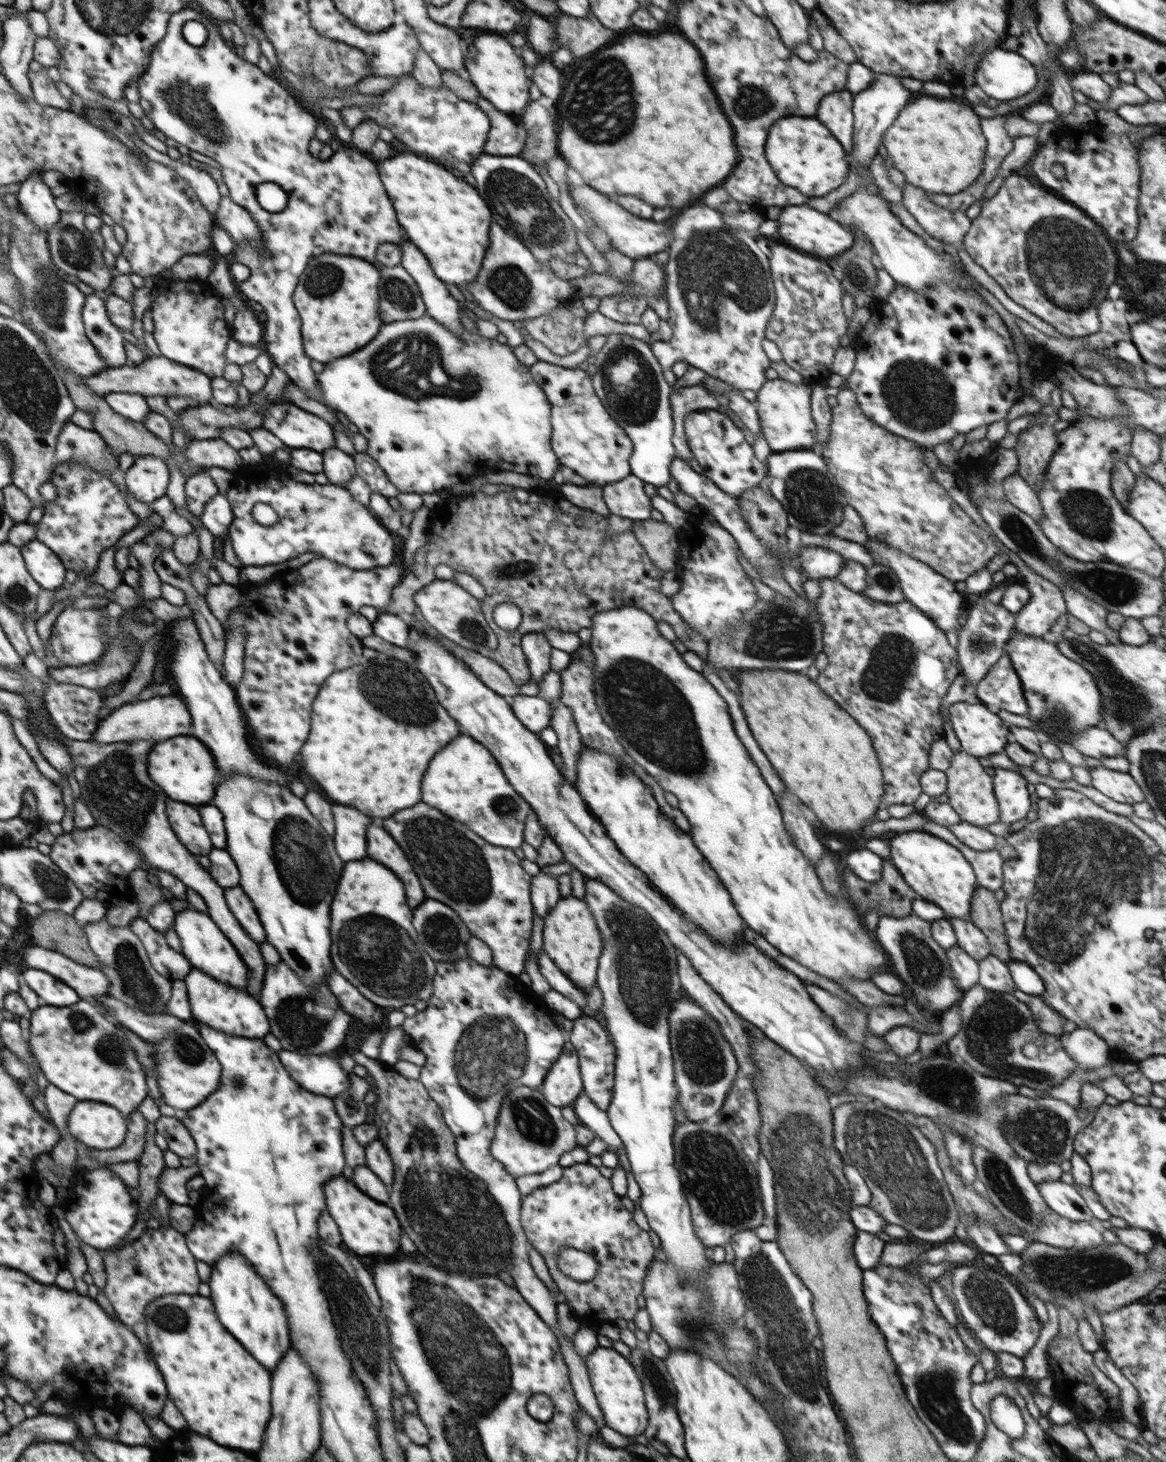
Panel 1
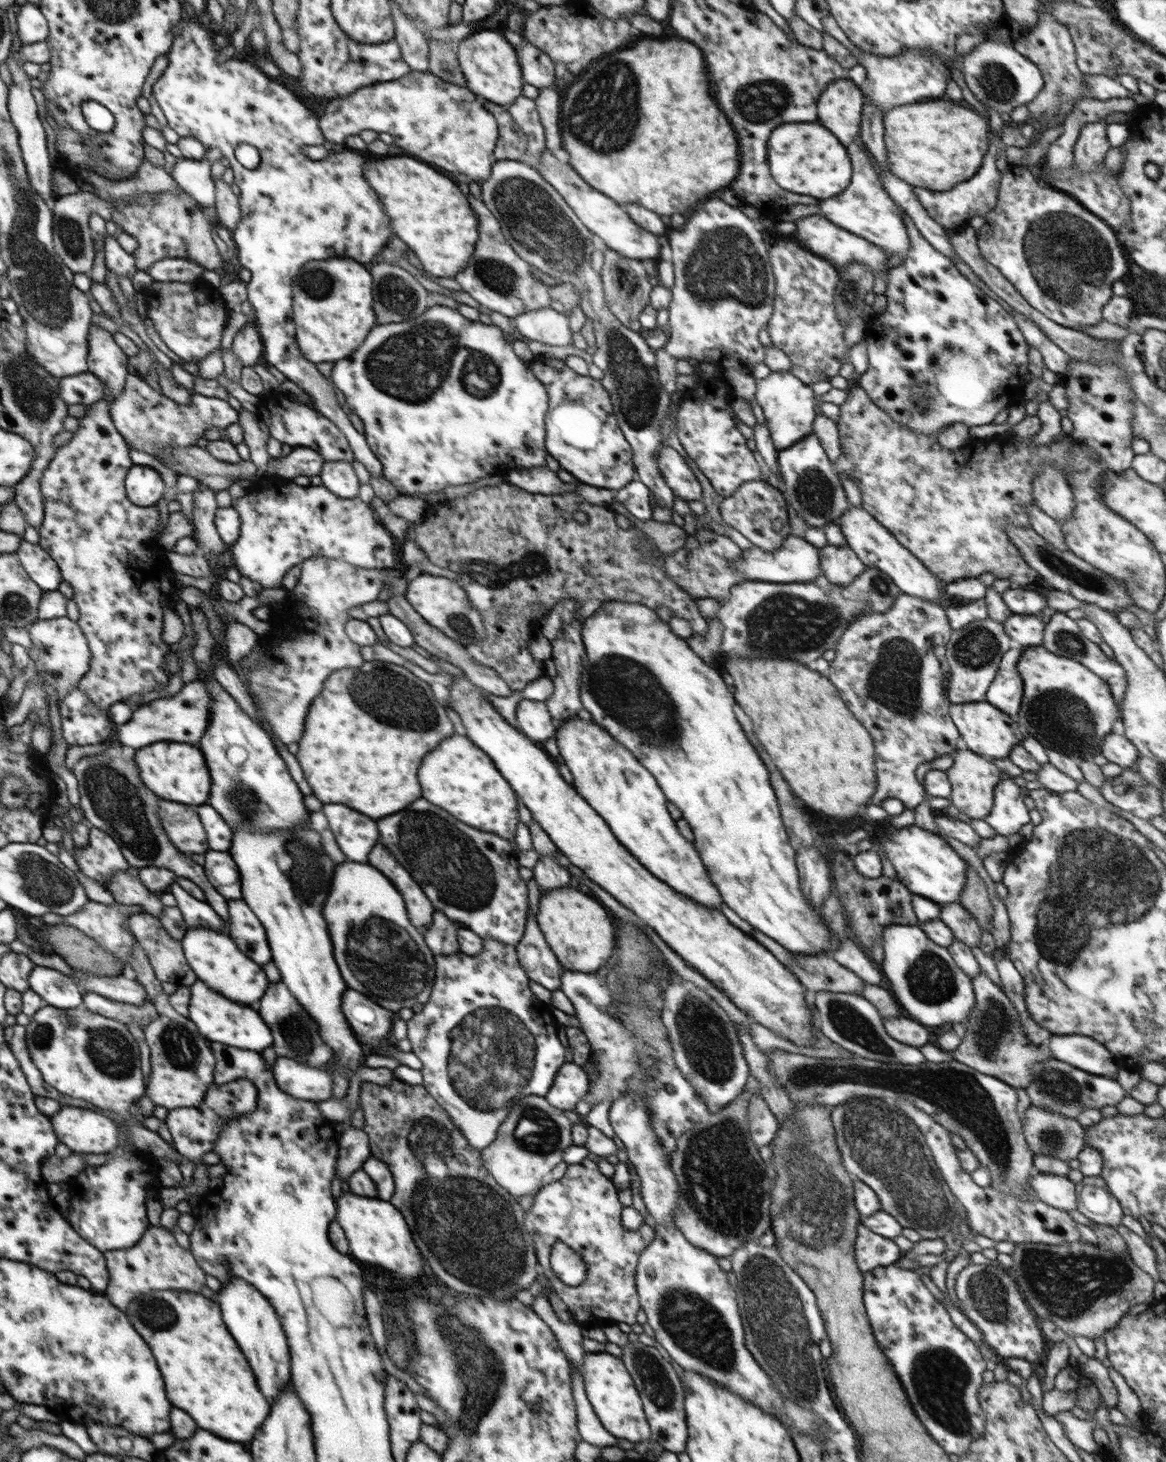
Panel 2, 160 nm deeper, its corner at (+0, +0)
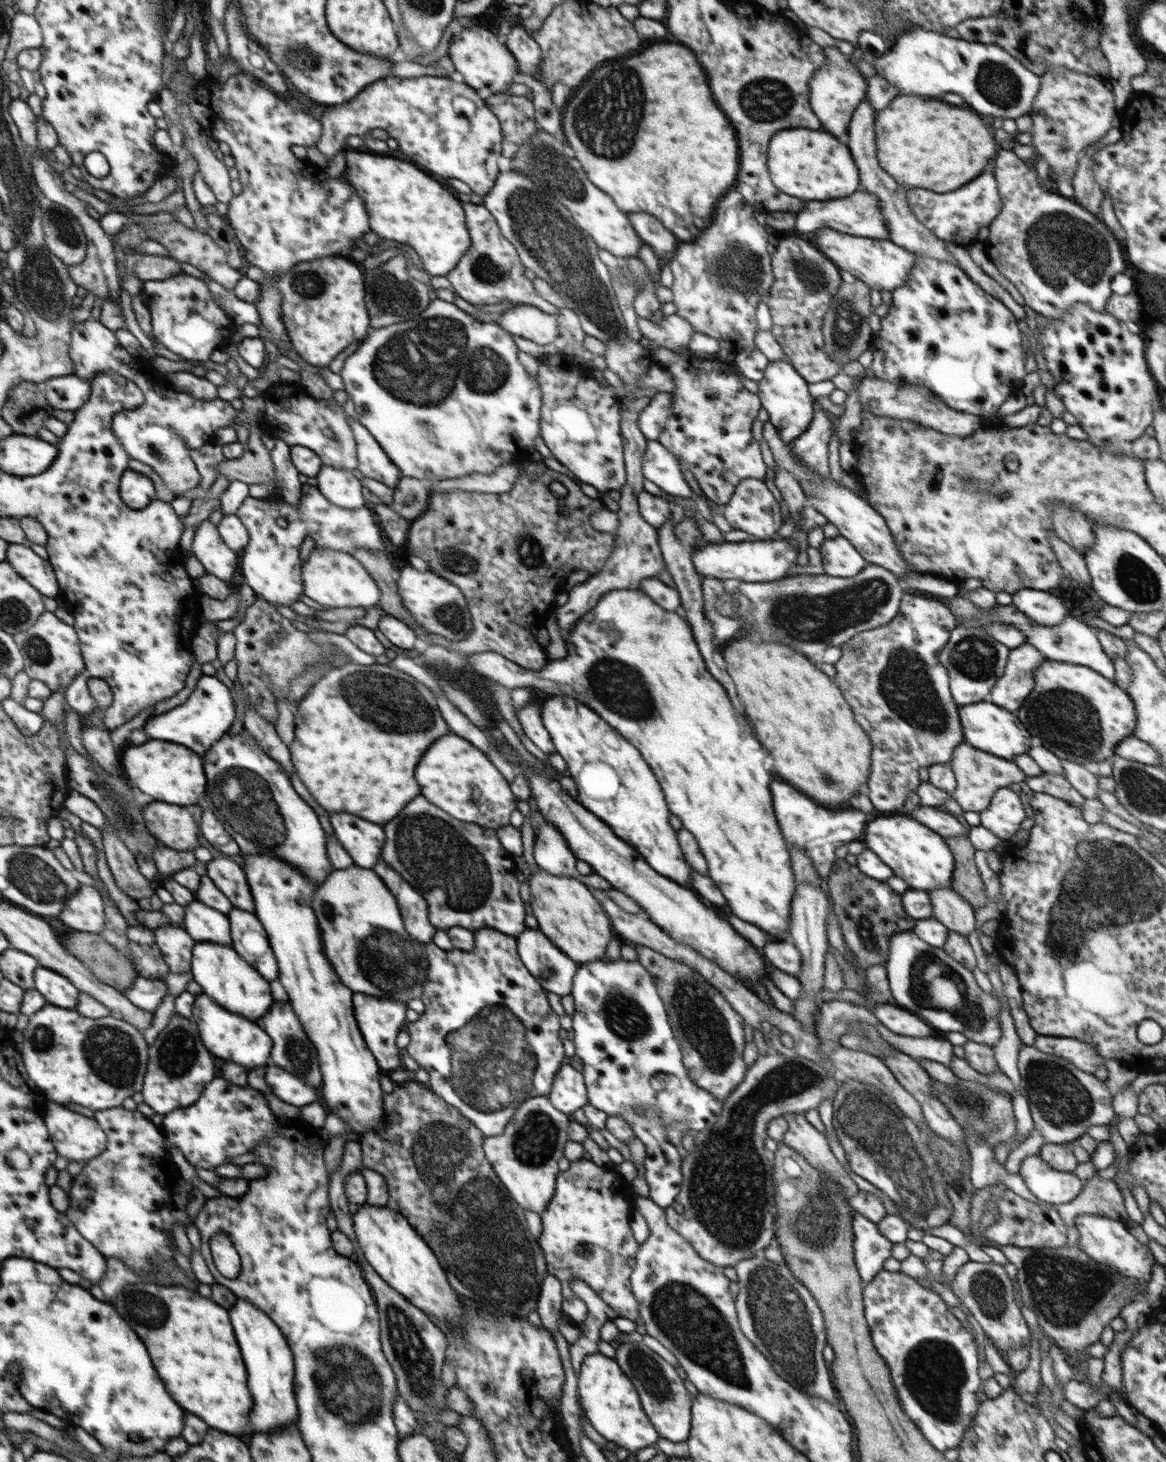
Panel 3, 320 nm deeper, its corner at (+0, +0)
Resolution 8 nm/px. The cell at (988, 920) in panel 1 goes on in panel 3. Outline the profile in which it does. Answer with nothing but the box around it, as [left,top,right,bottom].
[945,836,987,909]

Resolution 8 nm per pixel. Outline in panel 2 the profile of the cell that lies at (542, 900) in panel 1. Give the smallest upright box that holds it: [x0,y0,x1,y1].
[532,854,574,892]

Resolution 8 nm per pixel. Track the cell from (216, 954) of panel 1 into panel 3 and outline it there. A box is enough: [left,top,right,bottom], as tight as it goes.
[191,942,274,1023]

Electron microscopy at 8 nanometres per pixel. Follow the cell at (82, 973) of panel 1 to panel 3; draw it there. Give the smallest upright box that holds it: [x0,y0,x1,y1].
[122,976,168,1013]

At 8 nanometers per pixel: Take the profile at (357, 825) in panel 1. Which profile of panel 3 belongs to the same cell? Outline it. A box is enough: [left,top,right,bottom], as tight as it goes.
[330,812,386,868]

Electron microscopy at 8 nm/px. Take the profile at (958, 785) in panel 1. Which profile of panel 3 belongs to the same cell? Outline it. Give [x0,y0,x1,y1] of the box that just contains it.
[948,742,1027,812]

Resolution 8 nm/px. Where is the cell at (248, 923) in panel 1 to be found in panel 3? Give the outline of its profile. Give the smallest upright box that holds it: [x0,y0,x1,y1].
[227,907,279,980]

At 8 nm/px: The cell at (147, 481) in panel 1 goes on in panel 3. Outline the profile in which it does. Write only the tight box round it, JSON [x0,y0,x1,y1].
[119,468,157,511]

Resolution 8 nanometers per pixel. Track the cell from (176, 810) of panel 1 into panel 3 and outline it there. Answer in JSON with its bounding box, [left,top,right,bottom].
[143,802,198,850]

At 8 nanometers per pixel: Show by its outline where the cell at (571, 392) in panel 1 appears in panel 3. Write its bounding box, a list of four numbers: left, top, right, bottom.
[537,364,627,493]

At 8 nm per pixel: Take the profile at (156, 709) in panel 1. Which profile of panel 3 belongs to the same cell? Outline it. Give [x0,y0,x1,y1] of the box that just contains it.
[146,674,236,756]

